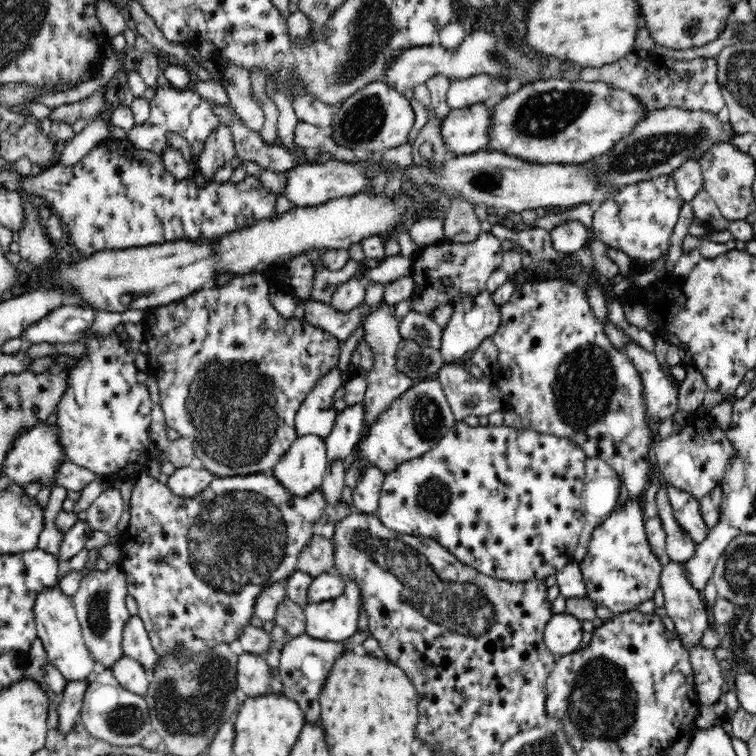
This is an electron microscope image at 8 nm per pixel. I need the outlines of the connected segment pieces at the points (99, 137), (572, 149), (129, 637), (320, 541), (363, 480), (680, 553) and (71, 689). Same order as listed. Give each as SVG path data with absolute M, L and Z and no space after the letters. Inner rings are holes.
M98 116L93 118L89 124L79 133L76 133L67 146L61 152L58 162L66 169L74 167L88 152L96 147L102 140L114 137L110 134L108 120L102 120Z
M547 77L541 81L523 86L518 92L504 97L500 102L489 109L487 143L484 149L491 150L492 152L494 152L494 150L496 152L503 152L506 156L511 156L512 158L517 158L524 162L533 162L534 164L580 164L609 151L612 145L619 141L619 138L622 138L627 132L630 132L632 127L638 124L640 120L644 120L644 114L648 114L648 111L642 111L640 103L625 90L612 89L610 85L600 81L594 83L586 83L580 80L569 82L561 77L558 79Z
M130 615L122 631L120 646L124 655L144 665L148 676L157 661L157 652L148 635L144 621L138 615Z
M317 530L298 554L297 569L314 578L322 573L332 573L334 571L332 566L334 566L334 549L331 540Z
M373 464L365 466L361 470L358 480L356 480L356 488L352 490L352 506L355 510L376 514L384 475L384 472Z
M664 489L658 490L656 494L656 507L665 532L665 550L670 563L682 564L690 560L690 556L696 552L695 543L691 542L674 520L672 507Z
M88 679L71 680L60 696L61 704L58 707L58 727L62 733L67 733L73 724L79 720L85 692L89 686Z

